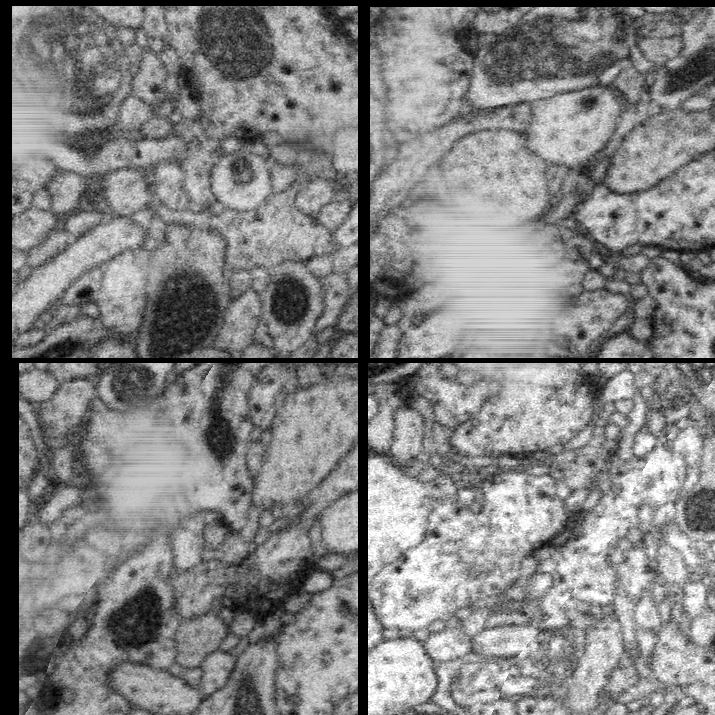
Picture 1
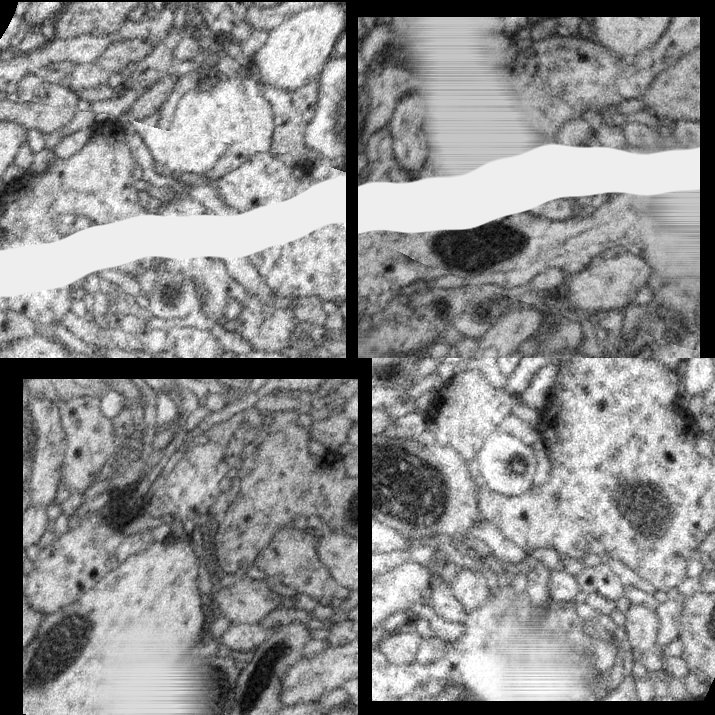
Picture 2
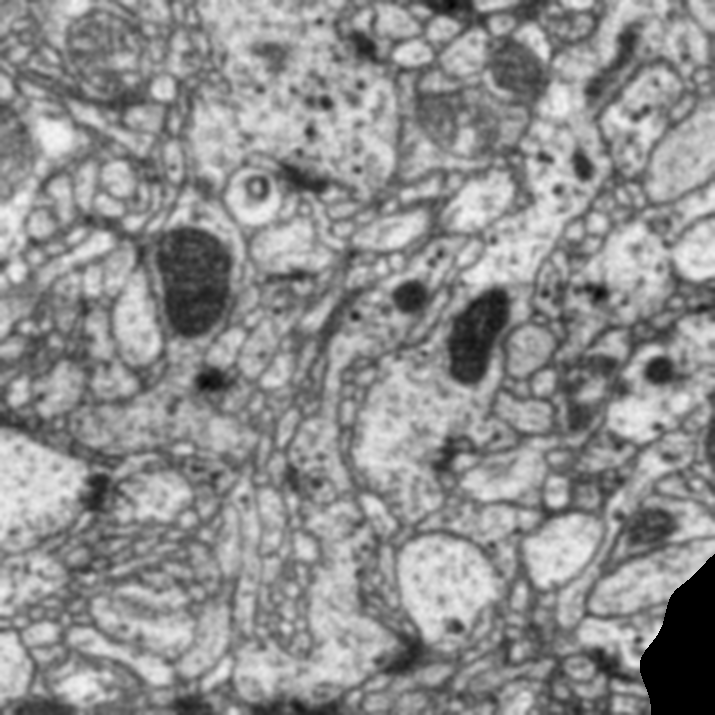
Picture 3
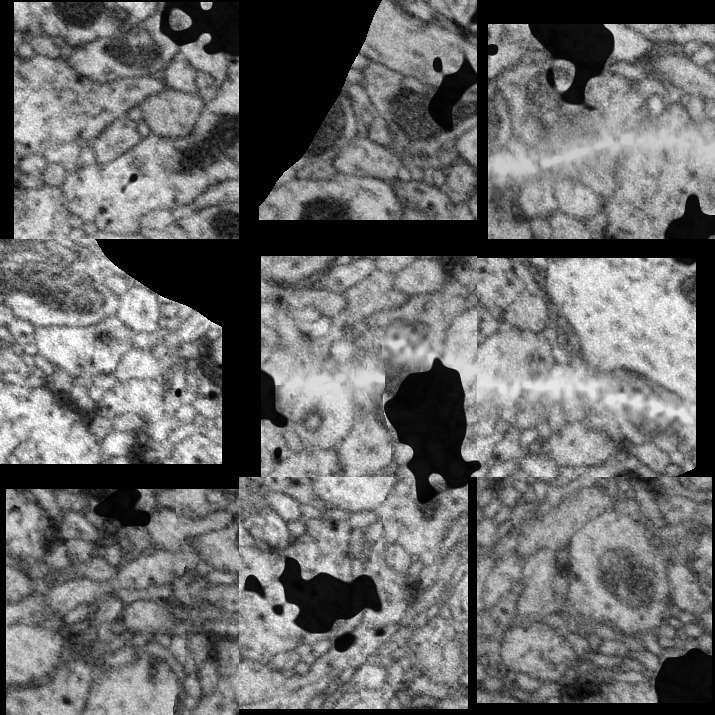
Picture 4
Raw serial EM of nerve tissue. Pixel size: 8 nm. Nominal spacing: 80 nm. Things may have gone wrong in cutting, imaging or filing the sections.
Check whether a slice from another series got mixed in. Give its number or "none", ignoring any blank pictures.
none

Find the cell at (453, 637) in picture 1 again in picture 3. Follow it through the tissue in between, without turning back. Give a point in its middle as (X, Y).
(43, 632)

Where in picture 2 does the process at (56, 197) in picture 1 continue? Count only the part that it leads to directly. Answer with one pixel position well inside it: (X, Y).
(447, 607)

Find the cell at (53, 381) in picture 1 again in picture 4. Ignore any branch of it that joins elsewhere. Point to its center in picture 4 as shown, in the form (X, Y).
(577, 200)

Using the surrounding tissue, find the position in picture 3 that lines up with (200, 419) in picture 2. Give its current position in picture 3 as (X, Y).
(209, 516)

